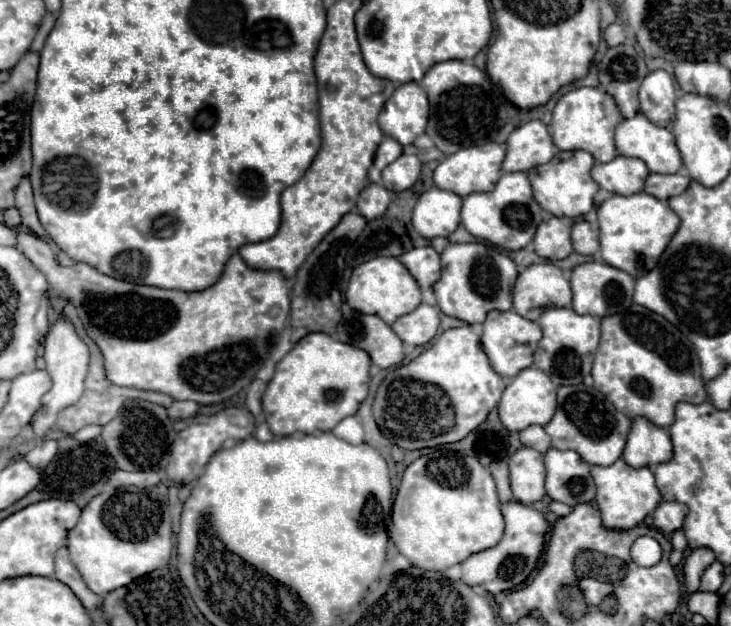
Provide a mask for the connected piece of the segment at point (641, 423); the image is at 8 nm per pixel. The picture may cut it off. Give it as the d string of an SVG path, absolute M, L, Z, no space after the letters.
M634 418L622 456L632 468L668 462L672 458L672 442L668 430L648 422L646 418Z

